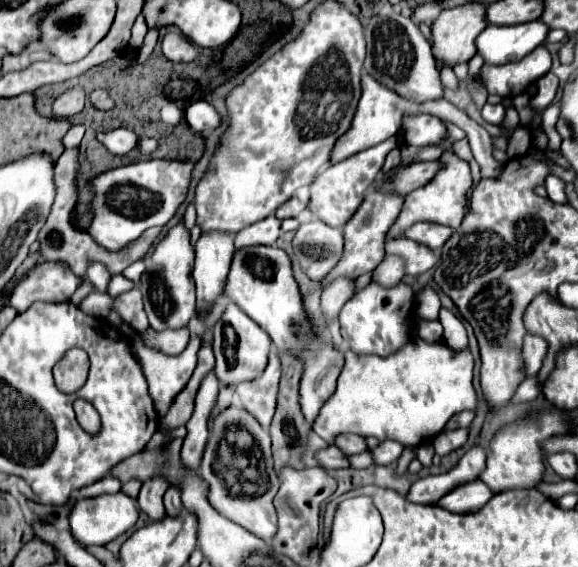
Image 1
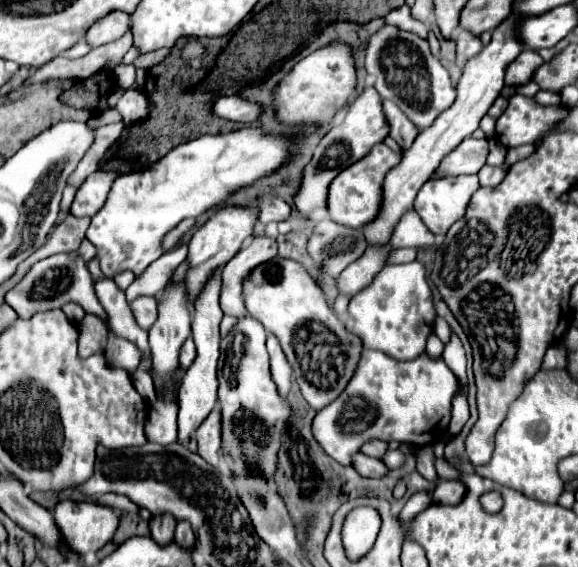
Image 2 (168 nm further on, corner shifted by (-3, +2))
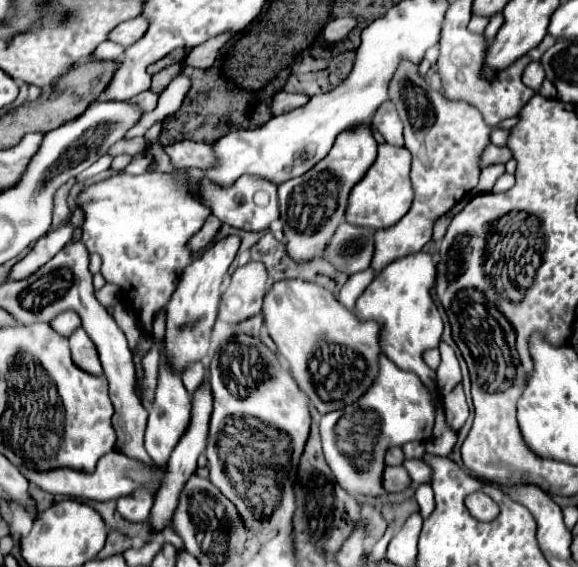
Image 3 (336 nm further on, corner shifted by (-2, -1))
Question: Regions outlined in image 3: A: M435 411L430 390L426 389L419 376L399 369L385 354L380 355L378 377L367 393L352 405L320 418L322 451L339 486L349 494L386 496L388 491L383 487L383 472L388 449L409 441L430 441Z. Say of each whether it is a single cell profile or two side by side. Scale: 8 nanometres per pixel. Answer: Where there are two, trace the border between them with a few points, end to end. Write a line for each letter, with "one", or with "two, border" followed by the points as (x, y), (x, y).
A: one

